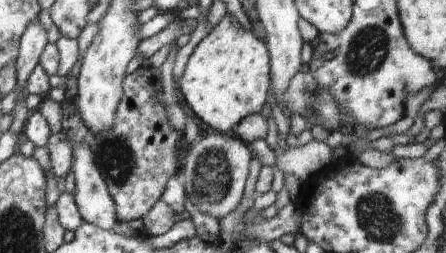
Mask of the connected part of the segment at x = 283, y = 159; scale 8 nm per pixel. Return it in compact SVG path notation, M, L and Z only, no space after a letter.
M312 140L302 146L275 152L276 165L284 174L294 174L302 183L306 183L311 174L318 172L333 160L333 150L323 141Z

